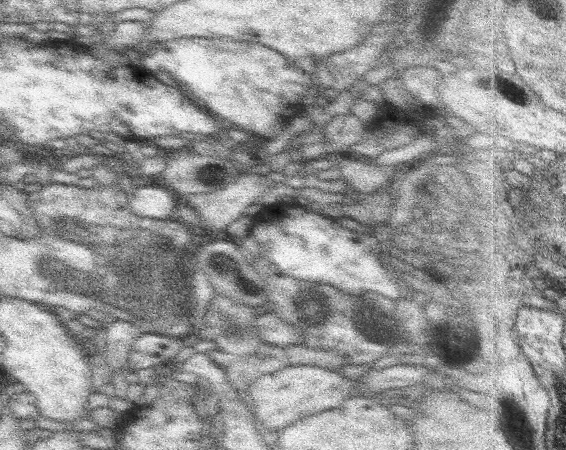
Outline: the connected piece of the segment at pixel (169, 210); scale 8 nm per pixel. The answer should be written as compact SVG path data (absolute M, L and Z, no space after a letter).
M147 185L134 189L129 202L134 213L143 218L165 220L171 217L180 200L168 187Z

